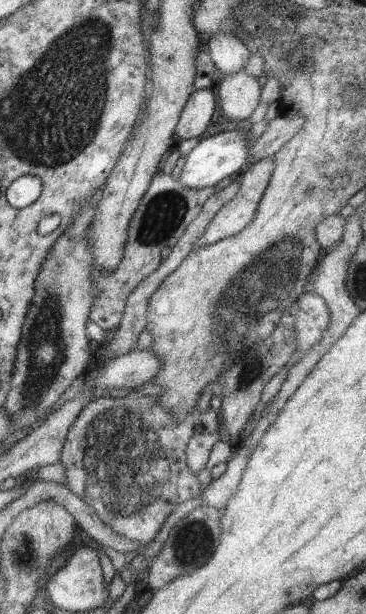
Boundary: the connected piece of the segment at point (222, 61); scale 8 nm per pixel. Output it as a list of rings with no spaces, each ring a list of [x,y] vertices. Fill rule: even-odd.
[[[226,32],[211,33],[204,38],[208,56],[220,76],[234,73],[247,65],[250,53],[245,43]]]

